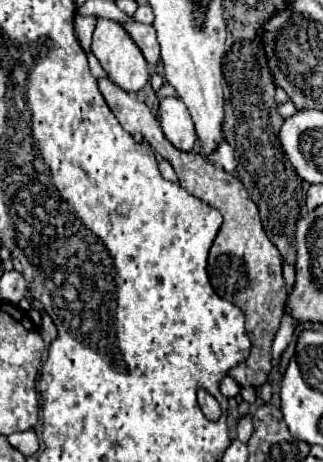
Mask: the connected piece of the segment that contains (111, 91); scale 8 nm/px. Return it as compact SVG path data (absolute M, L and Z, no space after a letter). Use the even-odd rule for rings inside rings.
M110 79L98 81L98 87L110 107L110 111L118 117L120 125L128 133L142 133L144 139L156 149L160 155L164 155L166 161L172 163L180 185L192 193L194 197L200 197L214 209L218 209L224 217L224 223L212 243L210 255L208 255L208 275L214 291L222 297L240 307L246 315L246 331L252 341L252 351L248 359L234 369L230 369L230 375L240 387L252 385L260 387L264 385L270 369L272 369L272 341L280 327L280 317L284 313L286 303L286 289L282 279L282 257L278 249L268 241L262 225L260 215L254 205L254 201L248 197L248 191L244 185L240 185L240 179L232 173L220 169L218 165L206 161L200 153L194 151L180 151L176 149L162 133L158 119L152 115L152 111L136 99L136 95L122 91L118 85L114 85Z

